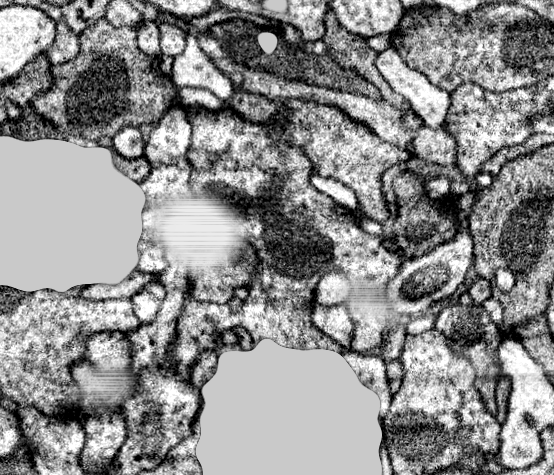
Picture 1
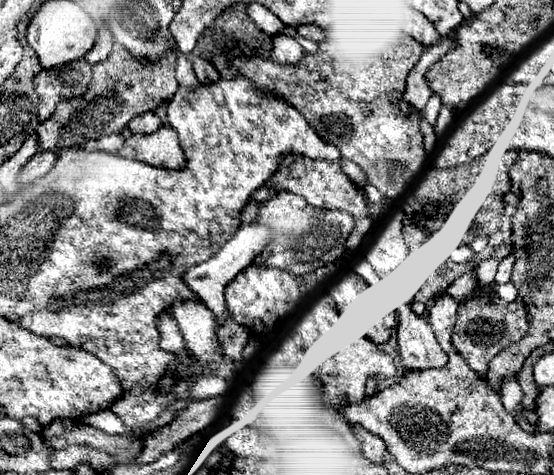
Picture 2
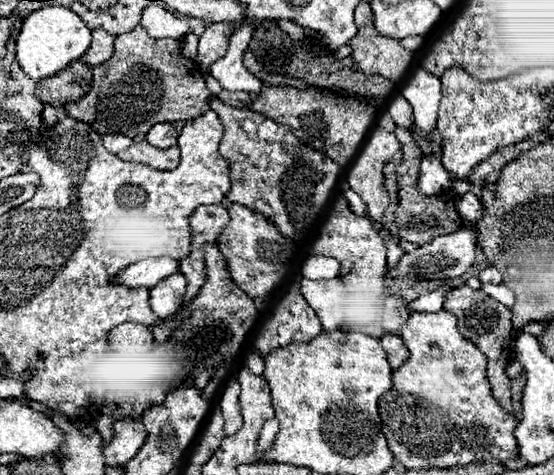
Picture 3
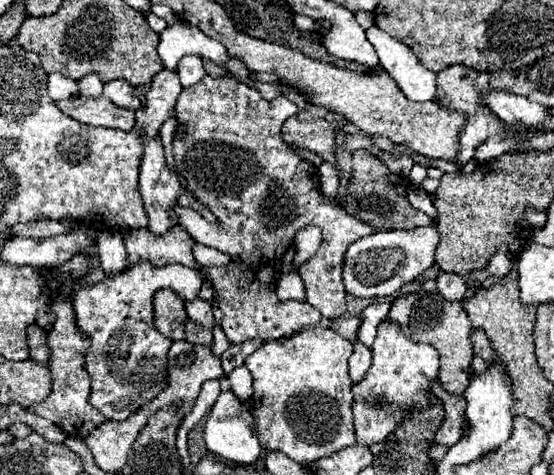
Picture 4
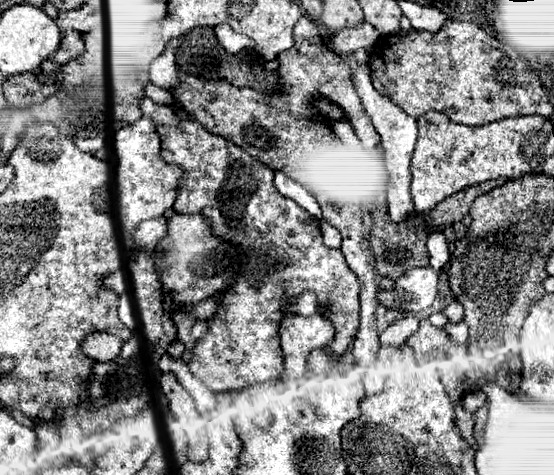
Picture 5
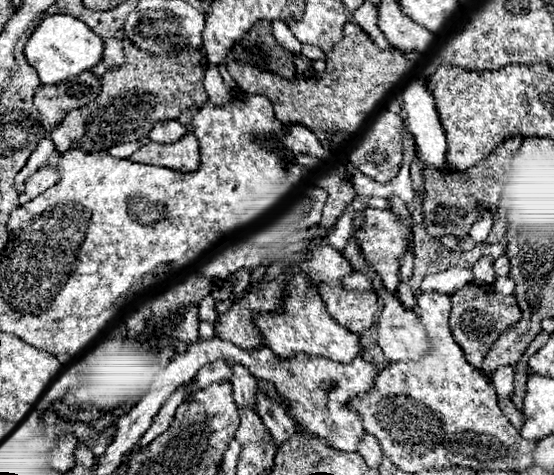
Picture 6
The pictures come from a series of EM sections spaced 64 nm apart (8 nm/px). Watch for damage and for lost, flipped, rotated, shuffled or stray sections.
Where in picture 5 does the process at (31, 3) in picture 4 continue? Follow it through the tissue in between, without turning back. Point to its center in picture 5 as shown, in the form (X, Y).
(72, 45)

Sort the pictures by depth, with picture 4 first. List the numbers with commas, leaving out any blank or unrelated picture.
4, 1, 3, 5, 6, 2

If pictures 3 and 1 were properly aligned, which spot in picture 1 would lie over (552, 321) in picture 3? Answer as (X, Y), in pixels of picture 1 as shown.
(539, 330)

